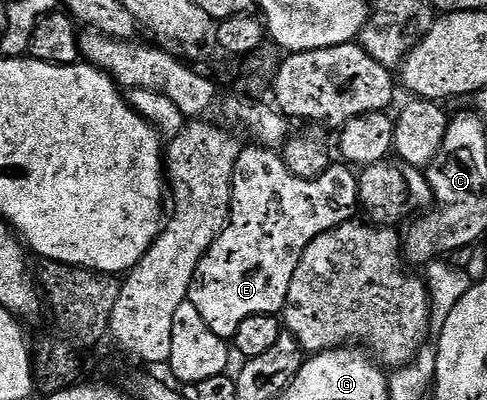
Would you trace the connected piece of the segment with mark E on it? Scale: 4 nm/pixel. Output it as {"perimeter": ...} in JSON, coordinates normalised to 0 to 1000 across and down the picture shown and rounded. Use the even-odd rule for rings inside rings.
{"perimeter":[[[534,363],[517,365],[497,365],[483,403],[478,513],[470,555],[446,585],[446,598],[409,653],[388,715],[384,750],[392,763],[400,763],[409,793],[417,793],[417,803],[425,808],[425,823],[433,823],[433,833],[464,853],[476,850],[478,828],[491,803],[499,803],[499,793],[569,788],[579,775],[595,693],[610,668],[622,623],[630,623],[630,613],[647,593],[710,555],[719,545],[717,525],[733,508],[733,448],[715,415],[678,413],[655,445],[624,448],[606,443],[606,433],[589,423],[567,375]]]}

